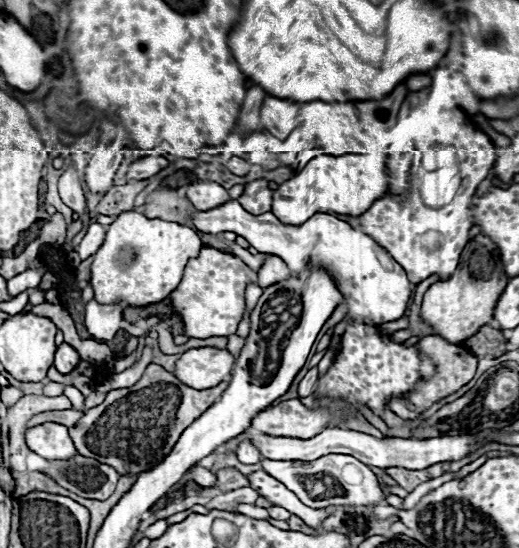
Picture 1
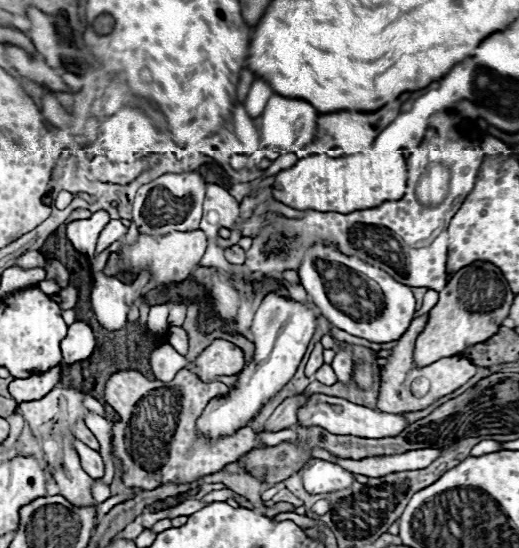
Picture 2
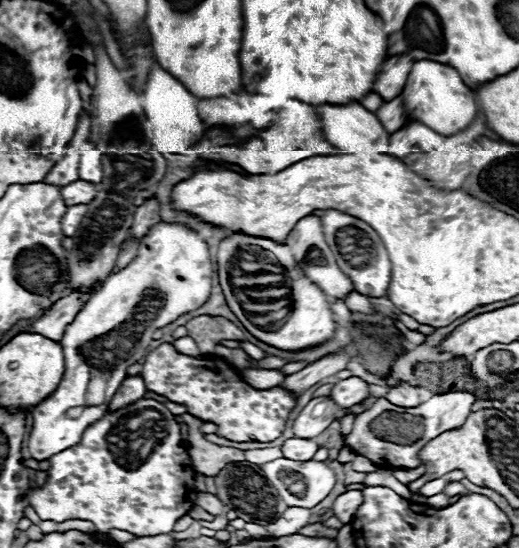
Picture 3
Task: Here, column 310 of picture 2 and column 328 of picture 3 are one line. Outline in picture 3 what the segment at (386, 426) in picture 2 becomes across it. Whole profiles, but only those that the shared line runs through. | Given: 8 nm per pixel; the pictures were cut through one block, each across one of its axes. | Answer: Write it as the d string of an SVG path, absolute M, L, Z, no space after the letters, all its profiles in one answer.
M320 396L320 398L312 398L302 412L296 416L294 420L294 434L298 438L316 438L320 432L324 432L334 420L336 406L330 400L330 396Z

